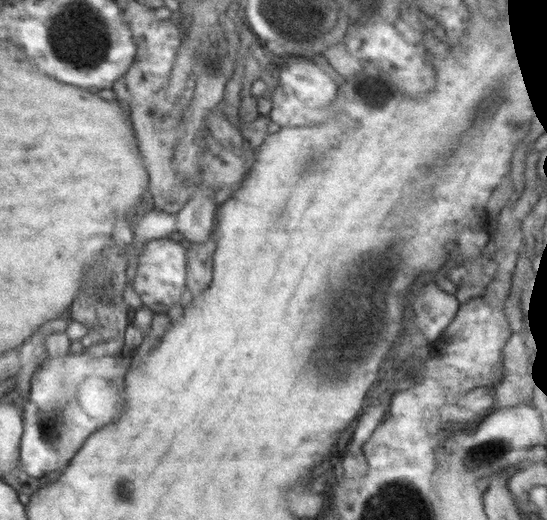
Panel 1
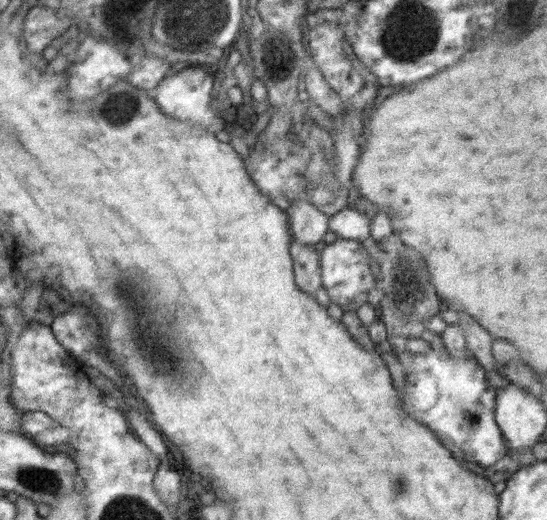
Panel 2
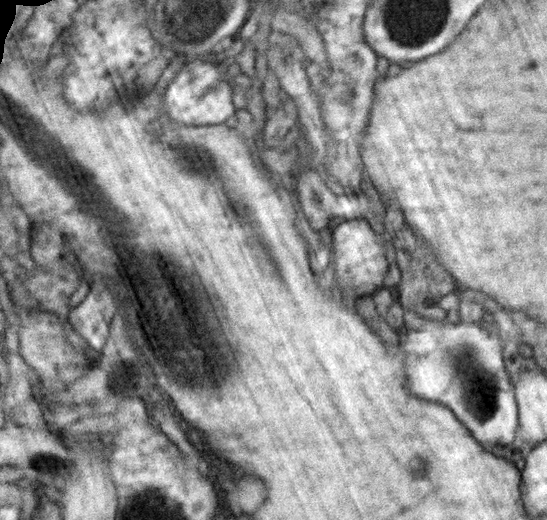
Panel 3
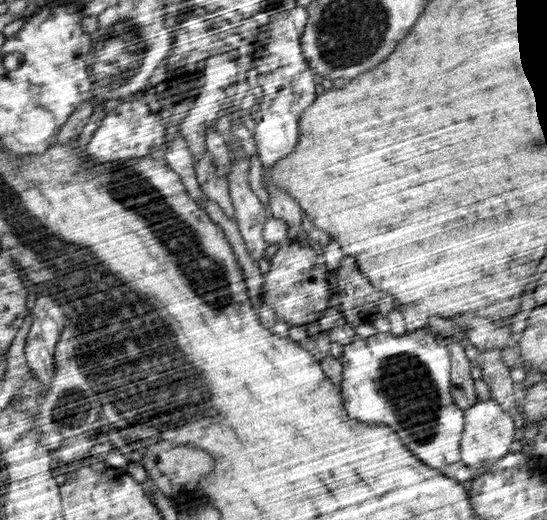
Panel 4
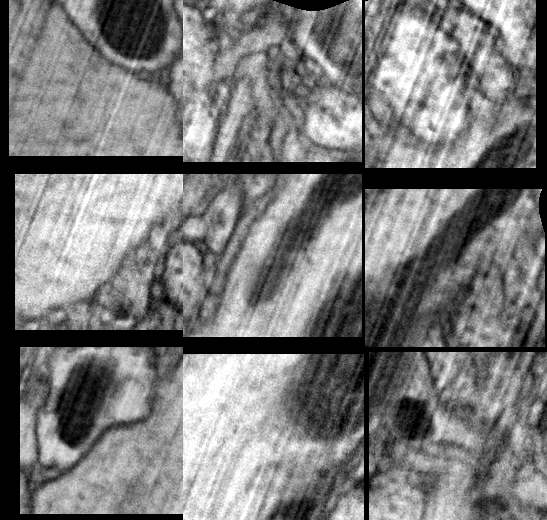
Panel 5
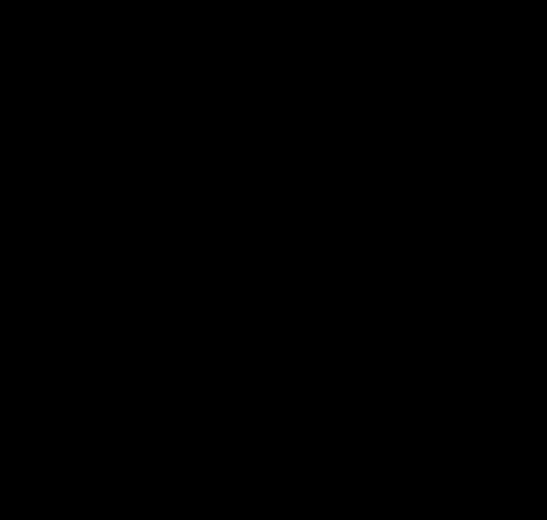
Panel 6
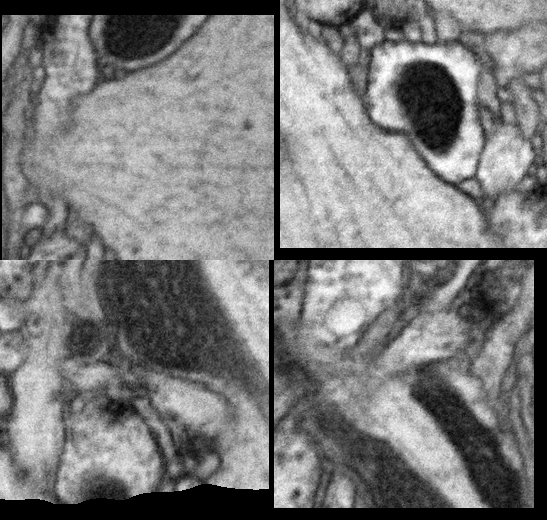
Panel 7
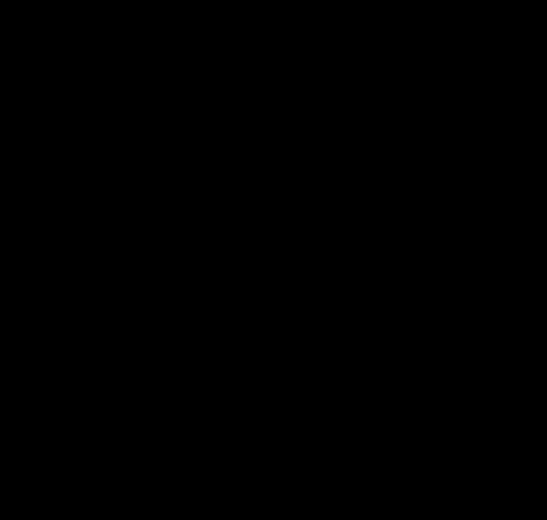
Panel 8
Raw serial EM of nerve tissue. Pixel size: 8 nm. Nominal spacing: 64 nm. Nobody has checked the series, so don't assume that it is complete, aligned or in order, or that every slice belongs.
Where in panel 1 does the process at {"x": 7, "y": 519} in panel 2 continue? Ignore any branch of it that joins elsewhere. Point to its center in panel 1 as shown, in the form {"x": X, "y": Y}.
{"x": 538, "y": 476}

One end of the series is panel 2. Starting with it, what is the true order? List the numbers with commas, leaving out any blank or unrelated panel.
2, 1, 3, 5, 4, 7

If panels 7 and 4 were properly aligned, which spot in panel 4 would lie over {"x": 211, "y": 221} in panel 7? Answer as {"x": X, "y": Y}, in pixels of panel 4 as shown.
{"x": 446, "y": 218}

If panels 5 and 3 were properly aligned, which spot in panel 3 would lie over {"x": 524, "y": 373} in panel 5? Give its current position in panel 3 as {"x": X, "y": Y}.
{"x": 14, "y": 331}

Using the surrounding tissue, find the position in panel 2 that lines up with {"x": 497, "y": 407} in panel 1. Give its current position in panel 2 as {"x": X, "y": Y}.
{"x": 21, "y": 432}

